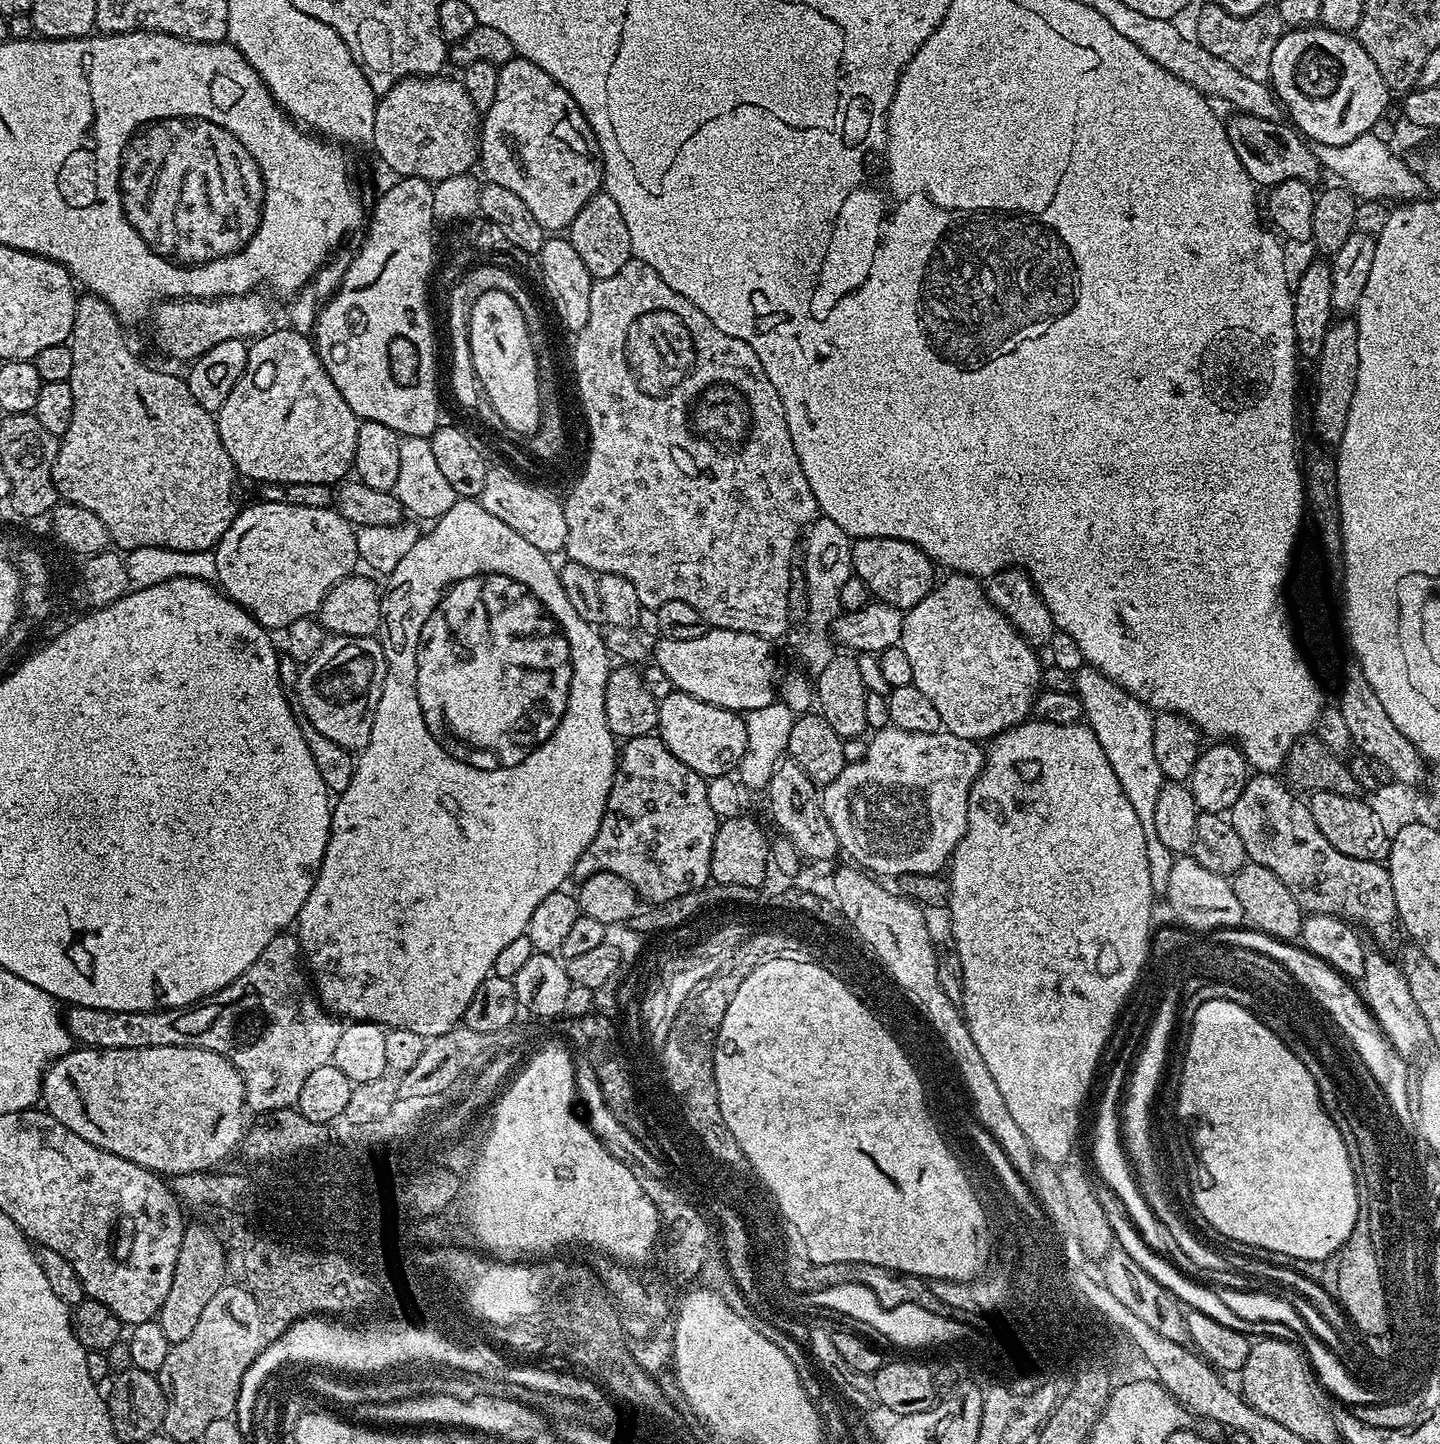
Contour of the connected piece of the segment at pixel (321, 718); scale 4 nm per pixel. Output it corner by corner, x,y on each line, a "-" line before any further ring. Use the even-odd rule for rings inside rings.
332,636
325,639
324,648
318,650
315,660
311,660
299,669
300,677
296,680
296,696
300,699
299,711
304,712
310,718
310,722
318,726
318,731
326,734
326,738
330,738
330,742
338,742
338,746
349,750
362,750
370,742
374,714
382,698
387,669
384,645
376,636
-
364,652
372,656
372,668
376,671
376,681
369,686
368,692
362,693
361,696
352,696
347,700
348,692
340,688
338,681
328,680
324,684
322,677
315,676
320,664
326,671
336,672
339,668
346,667
351,660
362,659

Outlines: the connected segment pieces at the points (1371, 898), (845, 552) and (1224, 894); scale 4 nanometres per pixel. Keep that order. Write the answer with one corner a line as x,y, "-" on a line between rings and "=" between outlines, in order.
1249,775
1245,788
1230,811
1232,825
1234,830
1238,830
1238,838
1242,838
1242,846
1246,846
1249,861
1271,870
1286,885
1286,890
1294,894
1294,902
1298,902
1305,913
1339,916
1359,926
1365,933
1368,931
1376,940
1390,939
1396,928
1398,932
1398,917
1394,886
1390,882
1387,867
1379,860
1359,860
1342,854
1342,850
1334,850
1334,846
1326,842
1322,830
1318,830
1318,822
1314,822
1314,814
1310,814
1307,803
1299,798
1301,799
1279,775
=
821,515
819,518
807,525
806,535
802,540
802,552
804,548
804,588
808,591
808,620
812,623
812,628
816,632
824,632
833,627
842,615
841,591
846,580
854,575
852,570
852,542
853,537
842,530
842,526
830,522
830,518
=
1188,854
1173,861
1164,898
1173,909
1172,912
1178,920
1176,922
1194,932
1239,927
1245,921
1244,911
1234,895
1231,881
1225,876
1206,870

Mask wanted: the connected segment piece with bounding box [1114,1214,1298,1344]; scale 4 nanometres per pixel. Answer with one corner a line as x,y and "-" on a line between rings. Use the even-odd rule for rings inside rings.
1120,1214
1120,1217
1114,1220
1114,1228
1121,1236
1124,1235
1126,1239
1132,1243
1131,1257
1146,1274
1150,1274
1150,1278
1155,1284
1160,1284
1168,1291
1171,1296
1176,1297
1180,1301
1181,1305
1187,1306
1191,1311
1201,1312
1206,1314
1206,1318
1214,1318
1214,1322
1222,1322
1222,1326
1230,1326
1230,1330
1238,1330
1245,1334
1251,1334
1256,1338
1267,1338
1270,1340
1285,1340
1291,1344
1297,1343
1297,1336
1294,1330
1284,1324
1278,1322
1252,1322
1246,1321
1245,1318
1240,1318
1237,1314
1234,1314
1230,1307
1226,1306
1216,1293
1215,1287
1205,1286
1200,1282
1193,1282
1184,1272
1180,1271
1176,1265
1169,1262
1161,1253
1149,1250
1149,1246
1146,1241
1139,1234
1139,1230
1136,1229
1132,1221
1124,1214
-
1192,1283
1192,1284
1191,1284
-
1253,1332
1253,1333
1252,1333

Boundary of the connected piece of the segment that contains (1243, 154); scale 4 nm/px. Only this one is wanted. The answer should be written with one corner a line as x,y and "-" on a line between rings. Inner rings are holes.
1232,115
1236,116
1227,117
1226,120
1228,137
1234,146
1234,154
1238,154
1238,162
1242,162
1242,170
1250,174
1253,184
1267,190
1287,180
1304,180
1311,185
1317,183
1316,179
1322,176
1318,158
1314,158
1305,137
1291,123
1280,124
1279,119
1263,120
1257,116

